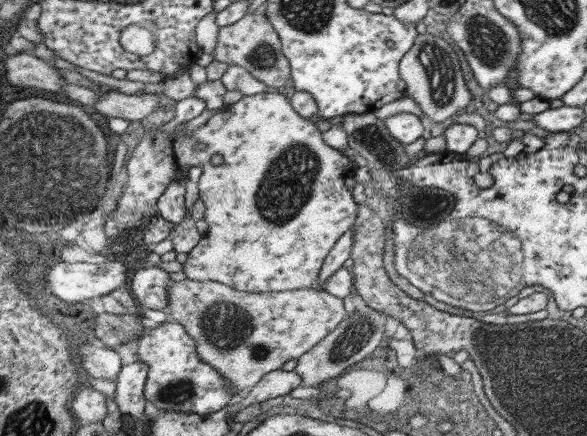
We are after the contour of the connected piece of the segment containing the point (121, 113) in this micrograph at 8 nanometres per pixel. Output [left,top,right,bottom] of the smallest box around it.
[93,89,158,122]

